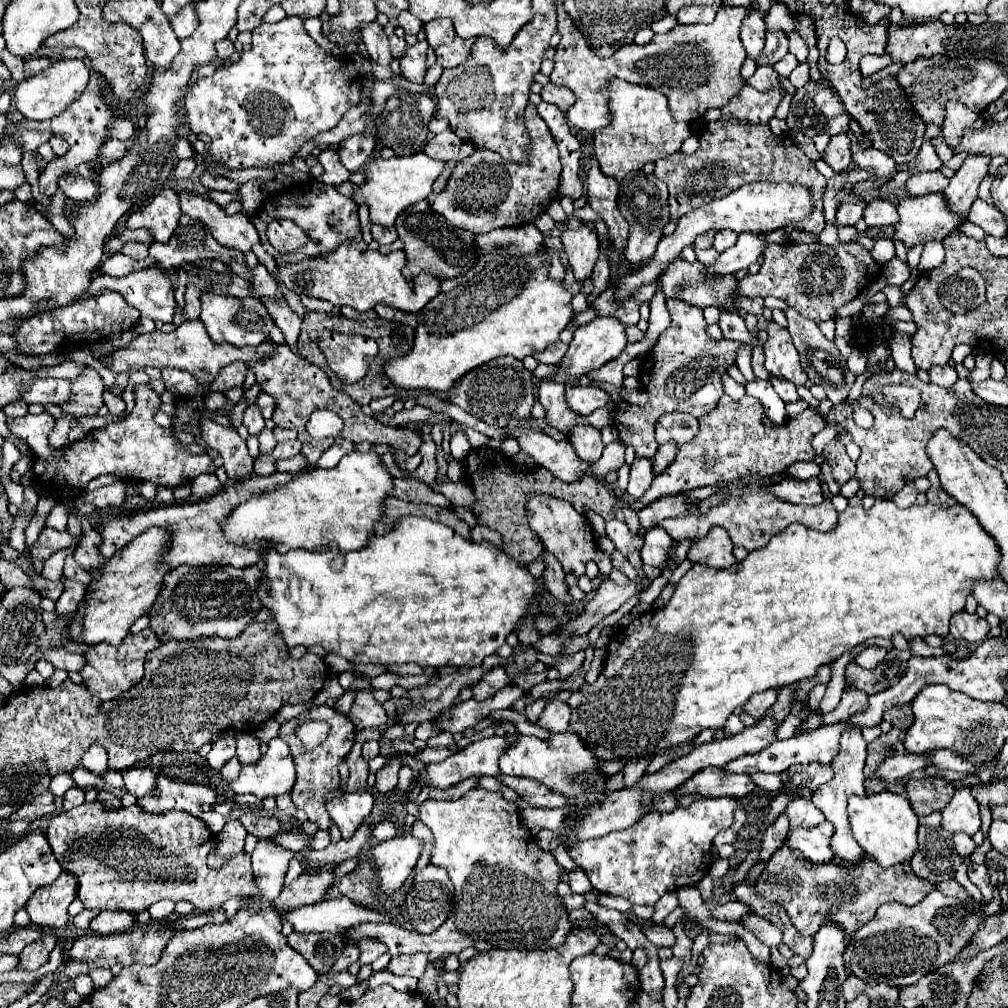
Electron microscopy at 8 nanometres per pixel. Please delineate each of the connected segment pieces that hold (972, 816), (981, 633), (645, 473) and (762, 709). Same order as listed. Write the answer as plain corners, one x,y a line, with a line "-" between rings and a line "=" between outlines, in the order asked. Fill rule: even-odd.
970,787
956,789
952,801
942,811
940,827
950,833
962,831
968,835
974,835
980,829
980,809
970,793
=
960,611
960,613
952,615
952,619
950,619
950,635
954,639
982,643
988,637
988,631
990,631
988,621
978,617
976,613
970,615
966,611
=
636,457
634,463
630,465
630,479
628,479
628,489
626,493
630,495
630,499
640,499
648,487
652,485
652,461
644,459
644,457
=
768,689
768,691
764,691
764,693
756,693
756,697
752,697
752,701
748,701
748,703
744,703
742,709
744,709
748,715
752,715
754,719
760,719
760,717
766,713
766,709
768,709
770,705
774,705
776,695
778,695
776,689

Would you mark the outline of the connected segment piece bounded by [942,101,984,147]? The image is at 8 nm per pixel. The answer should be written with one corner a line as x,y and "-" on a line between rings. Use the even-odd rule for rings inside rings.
952,101
946,105
946,119
942,125
942,135
950,147
950,145
960,143
960,133
964,133
964,129
980,129
982,125
984,125
982,115
966,109
958,101

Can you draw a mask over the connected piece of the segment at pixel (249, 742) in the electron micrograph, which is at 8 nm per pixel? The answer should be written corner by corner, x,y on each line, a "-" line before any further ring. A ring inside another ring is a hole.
238,733
236,735
236,757
242,765
250,765
250,763
256,763
260,759
260,741
256,739
256,735
246,735
246,733

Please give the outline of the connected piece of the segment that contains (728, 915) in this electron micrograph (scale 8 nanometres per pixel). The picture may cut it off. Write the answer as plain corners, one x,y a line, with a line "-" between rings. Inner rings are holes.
730,901
730,903
724,903
724,905
718,905
716,909
712,909
712,917
714,919
720,919
720,921
740,921
740,917
744,917
750,909
740,903
740,901

